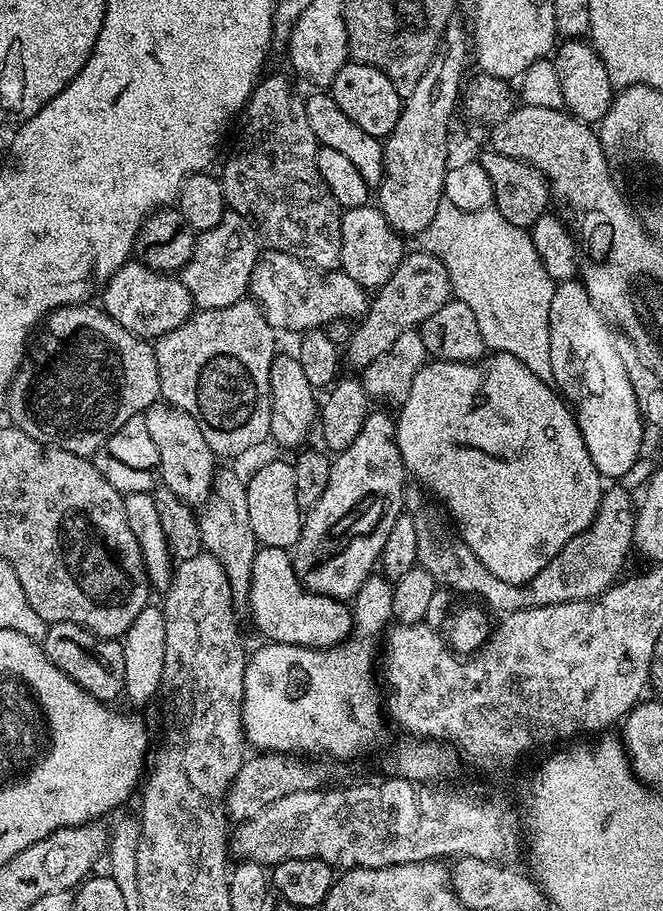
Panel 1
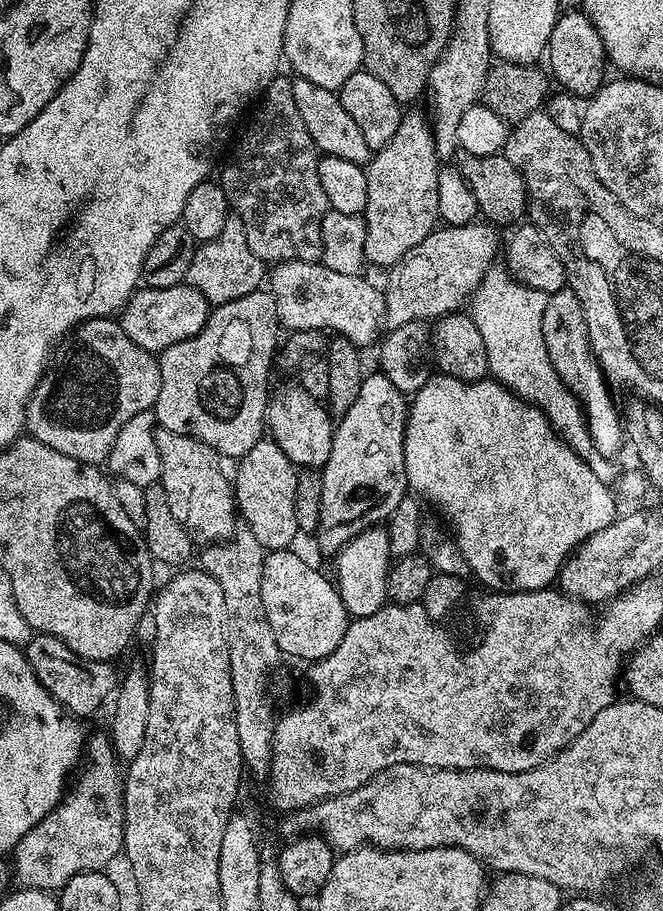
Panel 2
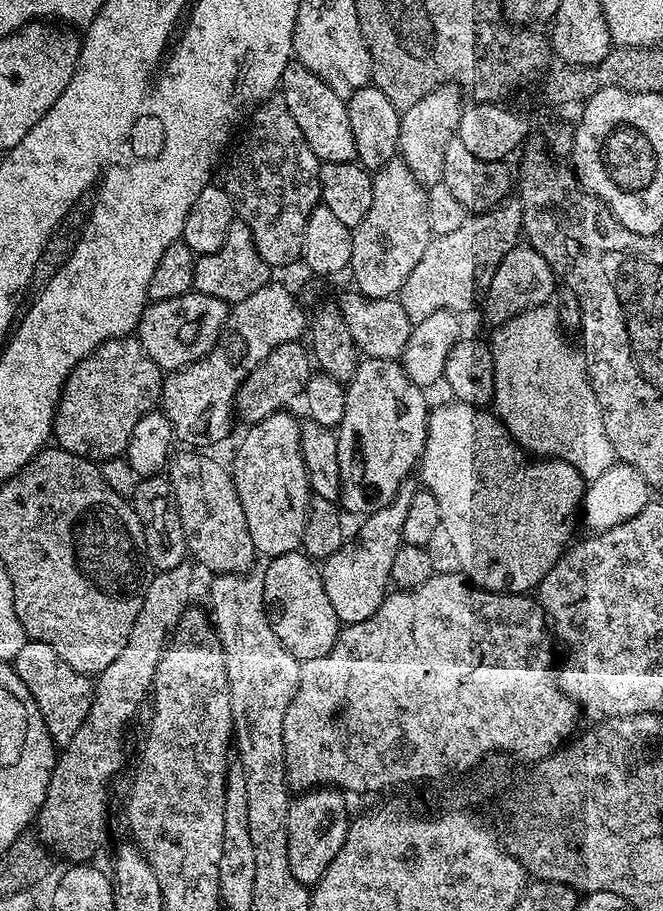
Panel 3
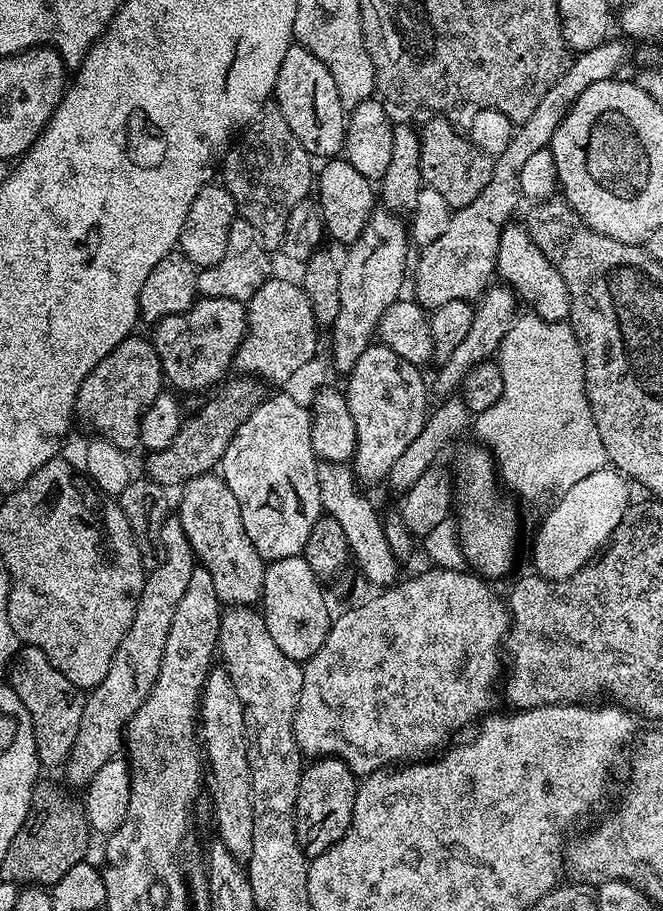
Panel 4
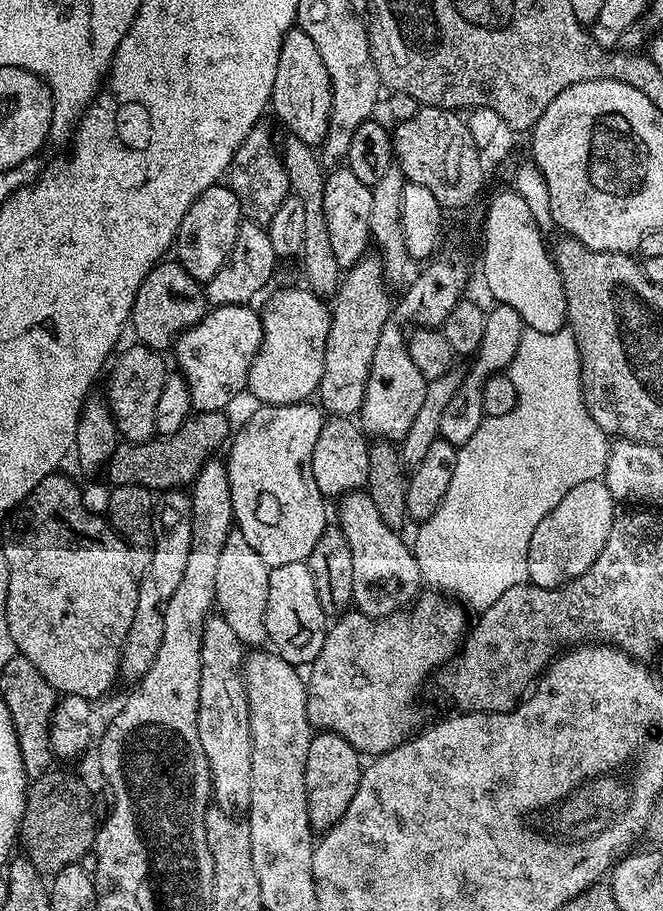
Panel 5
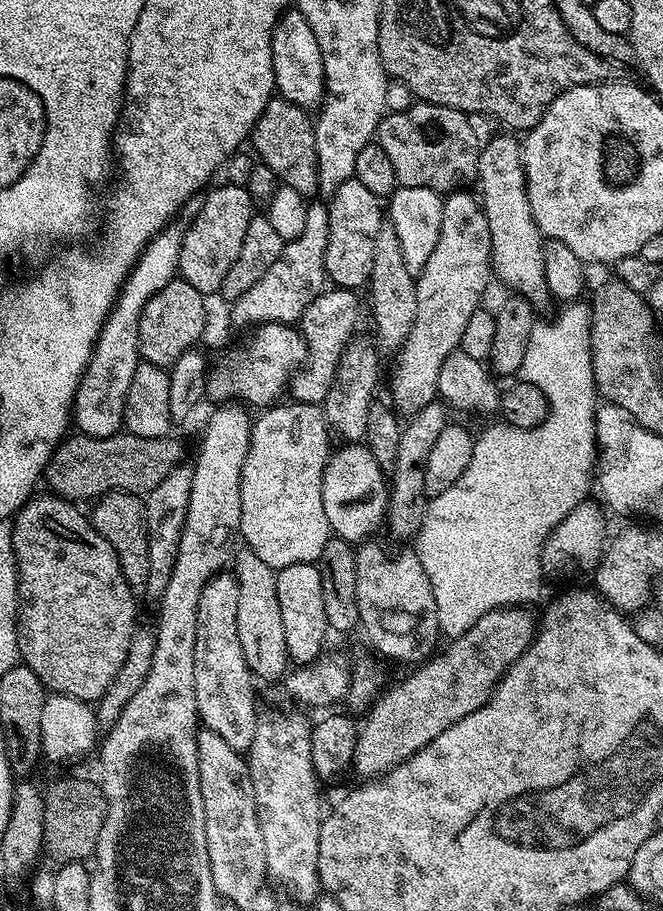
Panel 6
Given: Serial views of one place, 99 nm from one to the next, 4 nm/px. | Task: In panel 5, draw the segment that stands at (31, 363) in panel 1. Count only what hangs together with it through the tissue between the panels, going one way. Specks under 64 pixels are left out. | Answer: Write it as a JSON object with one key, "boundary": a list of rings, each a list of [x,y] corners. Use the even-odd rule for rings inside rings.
{"boundary":[[[133,343],[133,348],[121,351],[115,357],[108,376],[108,396],[106,403],[116,419],[117,433],[130,443],[144,443],[156,436],[154,426],[154,410],[158,407],[158,398],[162,395],[162,382],[170,371],[169,365],[164,365],[164,360],[159,351],[147,348],[145,344]]]}

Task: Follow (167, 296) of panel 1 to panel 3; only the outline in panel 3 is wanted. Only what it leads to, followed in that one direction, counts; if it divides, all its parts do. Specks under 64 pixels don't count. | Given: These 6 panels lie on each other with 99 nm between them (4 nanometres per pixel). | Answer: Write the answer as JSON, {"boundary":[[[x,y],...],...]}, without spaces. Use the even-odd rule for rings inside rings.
{"boundary":[[[195,290],[178,294],[178,298],[154,300],[145,307],[134,336],[140,341],[142,350],[161,370],[165,373],[175,372],[201,360],[216,347],[225,331],[229,311],[230,306],[226,301],[210,298],[210,294]]]}

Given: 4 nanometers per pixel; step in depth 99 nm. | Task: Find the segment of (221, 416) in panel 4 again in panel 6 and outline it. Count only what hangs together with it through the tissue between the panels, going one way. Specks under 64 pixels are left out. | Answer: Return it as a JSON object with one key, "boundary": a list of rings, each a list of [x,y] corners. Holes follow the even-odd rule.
{"boundary":[[[120,431],[110,438],[90,438],[79,434],[62,440],[45,468],[44,480],[55,495],[73,502],[97,499],[115,491],[147,496],[158,483],[183,460],[184,448],[174,436],[142,438],[129,431]]]}

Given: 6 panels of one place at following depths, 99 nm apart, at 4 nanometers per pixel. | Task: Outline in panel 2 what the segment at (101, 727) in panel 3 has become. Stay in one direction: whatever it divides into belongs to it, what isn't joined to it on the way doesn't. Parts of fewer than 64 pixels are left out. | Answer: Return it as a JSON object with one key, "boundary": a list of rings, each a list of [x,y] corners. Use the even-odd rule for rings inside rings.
{"boundary":[[[89,735],[86,740],[86,759],[82,771],[75,777],[74,783],[67,789],[66,795],[38,826],[31,828],[14,849],[14,876],[25,888],[43,888],[59,890],[74,874],[99,872],[107,869],[107,864],[115,856],[121,855],[124,847],[124,772],[121,761],[112,747],[112,737]]]}

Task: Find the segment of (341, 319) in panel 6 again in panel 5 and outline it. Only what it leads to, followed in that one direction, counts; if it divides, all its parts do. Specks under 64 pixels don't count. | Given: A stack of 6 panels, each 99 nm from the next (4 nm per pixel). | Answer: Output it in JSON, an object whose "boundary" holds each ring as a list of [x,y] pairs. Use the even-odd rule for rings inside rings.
{"boundary":[[[307,286],[284,288],[265,302],[260,321],[262,342],[248,371],[247,391],[261,405],[305,403],[322,382],[326,338],[332,321],[329,305]]]}

